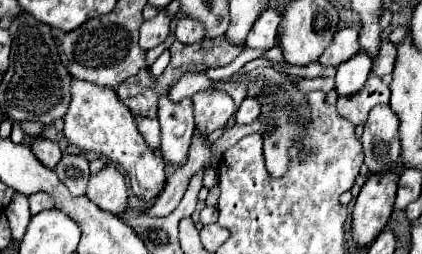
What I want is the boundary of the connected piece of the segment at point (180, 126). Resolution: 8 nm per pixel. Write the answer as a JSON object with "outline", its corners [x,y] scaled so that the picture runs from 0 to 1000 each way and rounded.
{"outline":[[[384,378],[374,409],[374,472],[384,520],[379,598],[384,622],[412,654],[431,654],[445,622],[445,575],[460,520],[455,433],[460,425],[450,386],[412,402],[398,378]]]}

